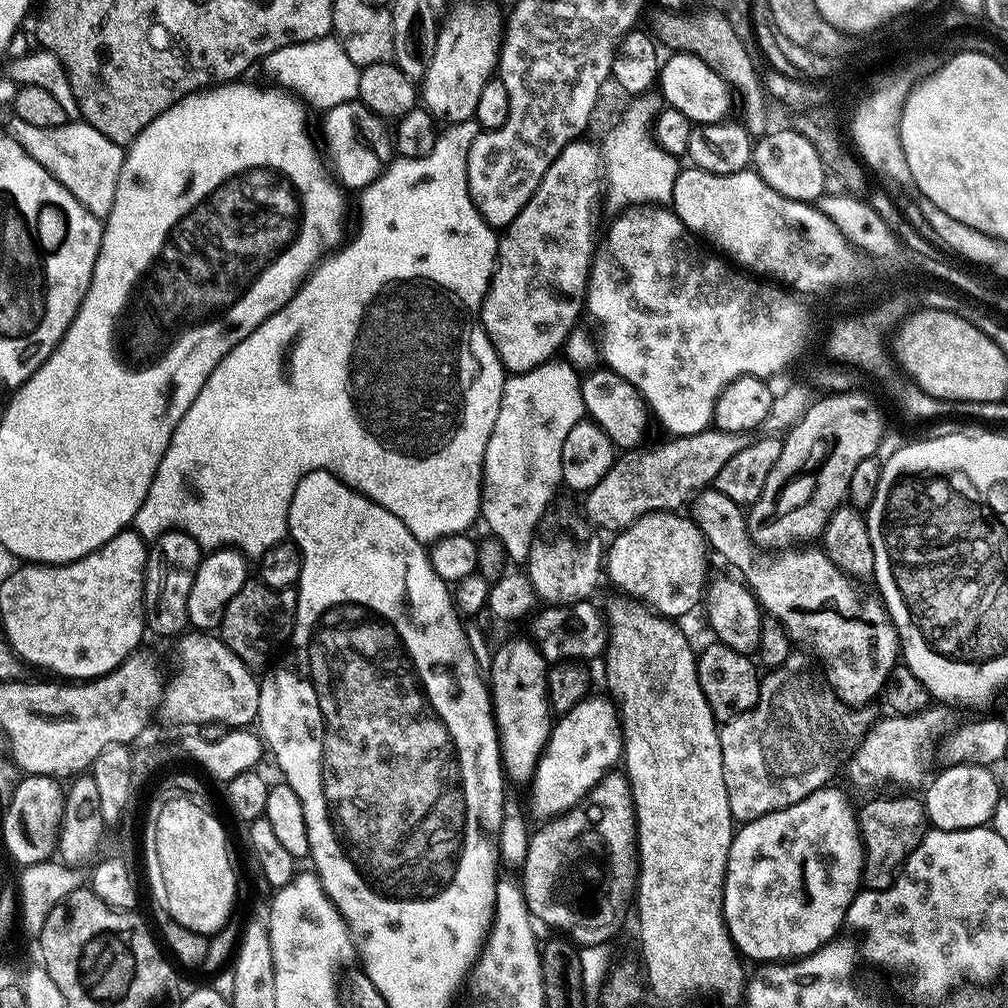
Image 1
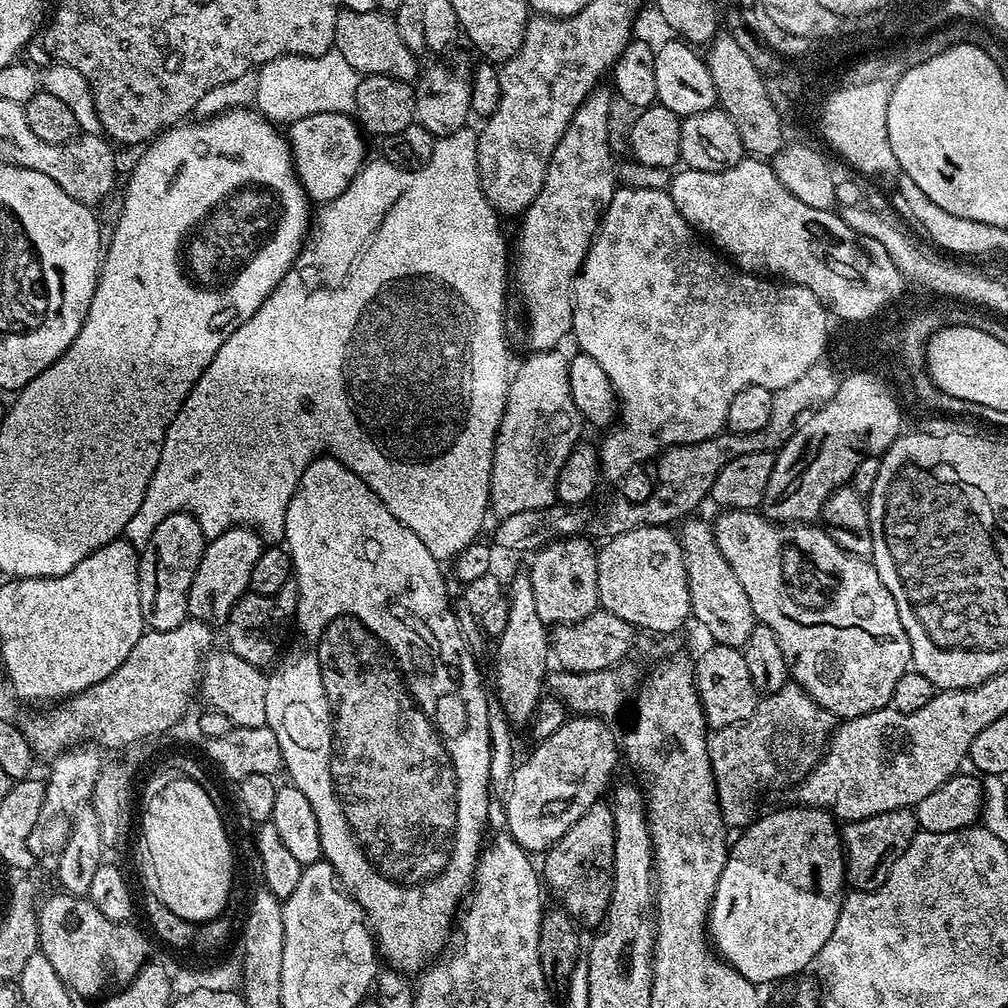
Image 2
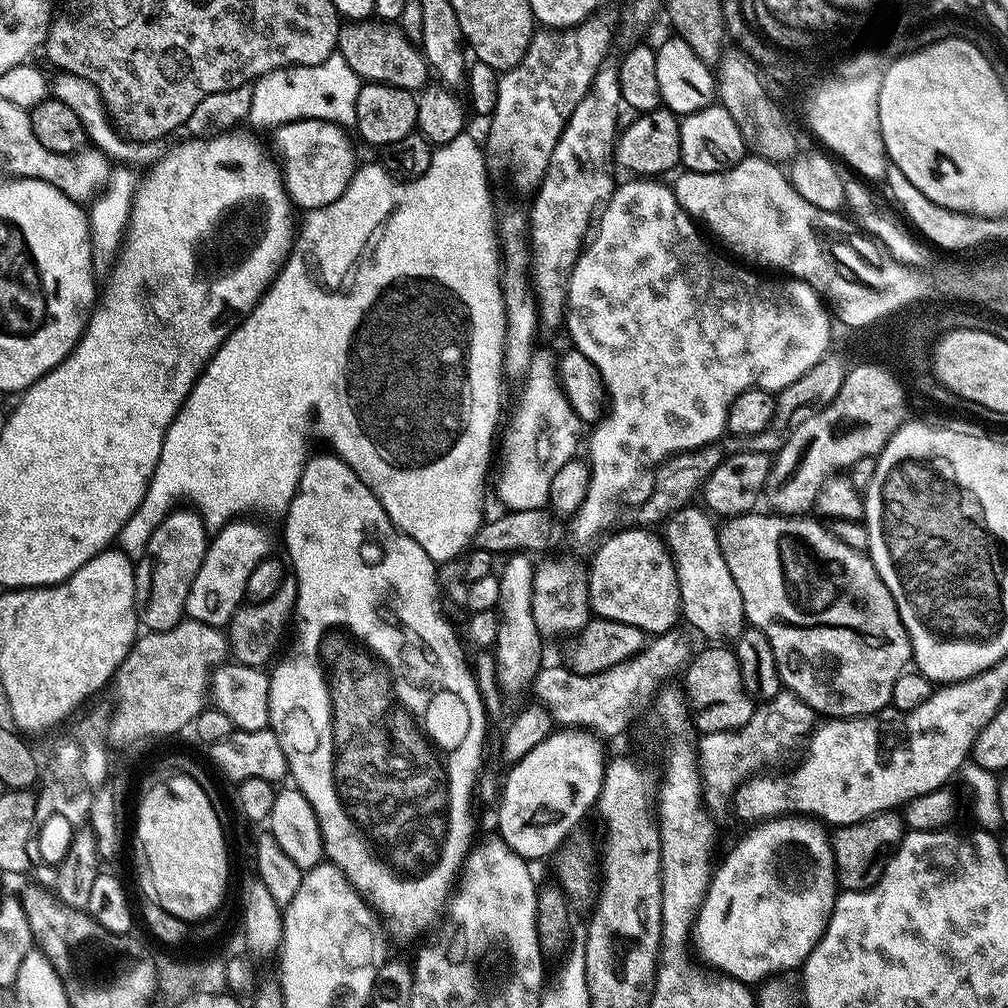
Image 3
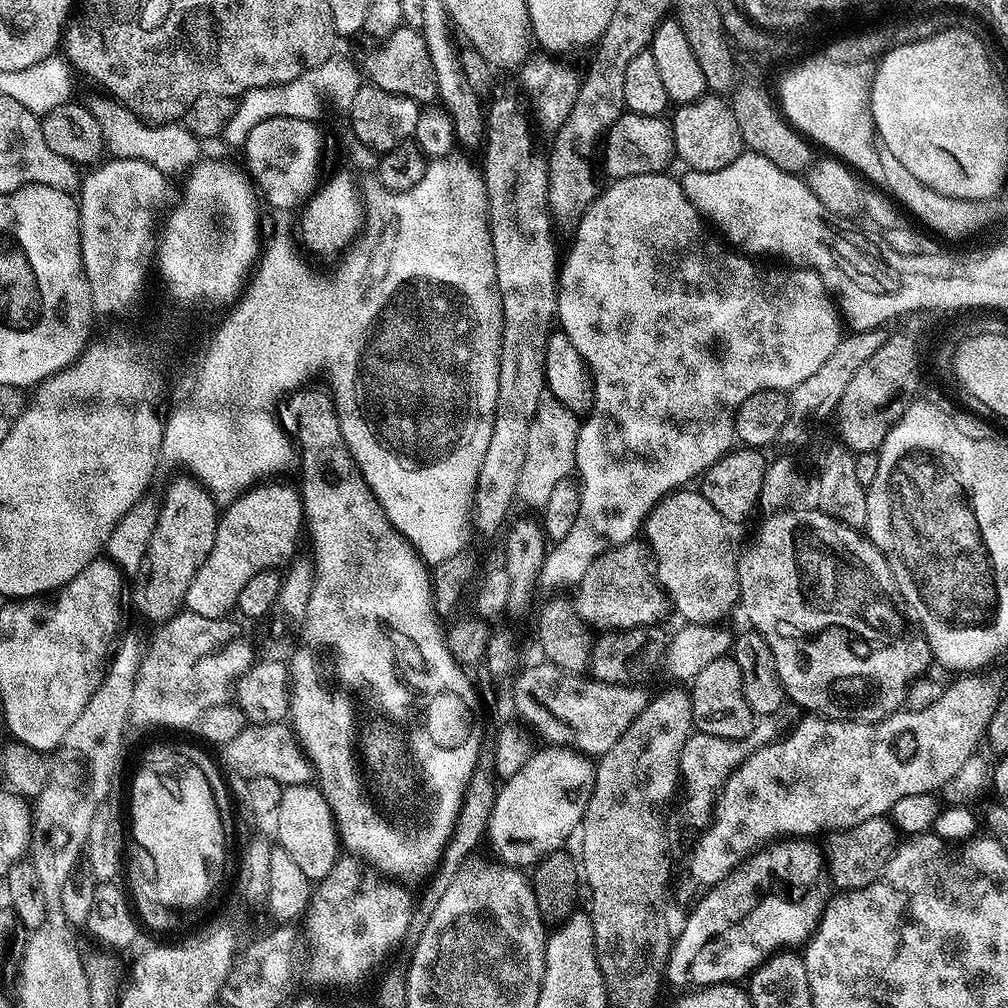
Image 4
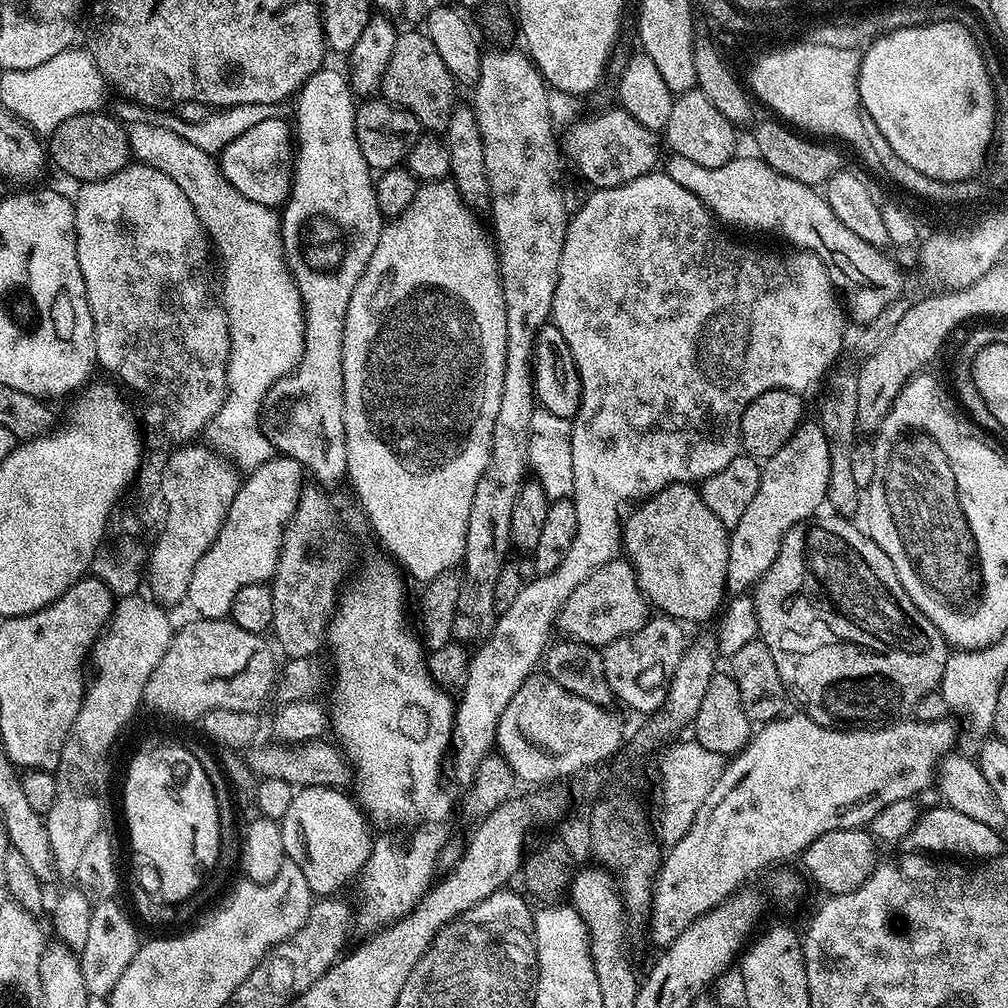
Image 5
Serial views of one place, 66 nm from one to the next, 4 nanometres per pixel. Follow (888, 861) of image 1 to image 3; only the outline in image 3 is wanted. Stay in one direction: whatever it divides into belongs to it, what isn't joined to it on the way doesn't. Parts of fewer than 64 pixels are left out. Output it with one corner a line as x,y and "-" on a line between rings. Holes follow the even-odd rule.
896,810
879,812
862,822
839,825
830,836
839,887
850,892
863,892
865,888
873,888
880,881
880,875
905,831
903,815

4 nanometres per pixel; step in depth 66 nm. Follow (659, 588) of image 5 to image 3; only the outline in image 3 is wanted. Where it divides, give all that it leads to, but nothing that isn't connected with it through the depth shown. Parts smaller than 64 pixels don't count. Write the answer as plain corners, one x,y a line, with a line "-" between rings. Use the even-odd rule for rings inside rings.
685,505
665,521
664,541
679,582
681,615
710,642
730,642
746,627
744,603
722,554
719,529
713,517
697,505

